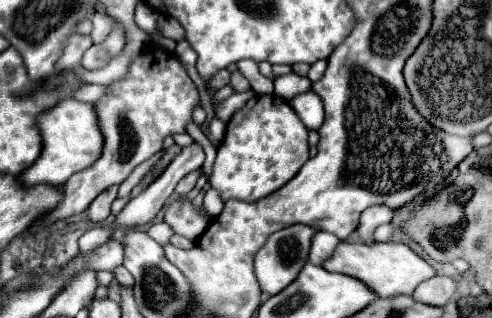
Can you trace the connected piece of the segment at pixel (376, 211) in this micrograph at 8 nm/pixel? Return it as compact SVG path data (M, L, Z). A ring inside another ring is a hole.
M371 206L361 214L359 226L357 226L357 234L365 244L373 244L373 230L381 224L391 222L393 218L393 210L389 210L387 206Z

